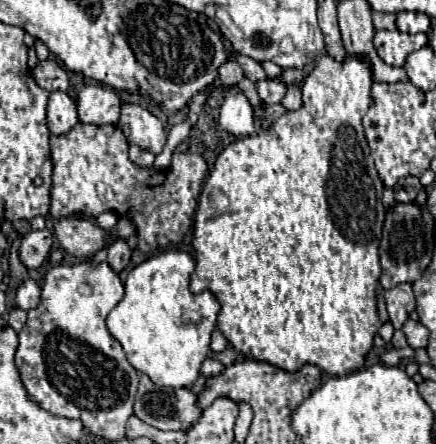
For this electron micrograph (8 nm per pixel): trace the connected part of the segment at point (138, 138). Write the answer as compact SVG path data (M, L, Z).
M135 104L121 106L121 118L117 126L123 130L129 144L135 144L153 154L159 154L167 142L163 122L155 118L149 110Z

